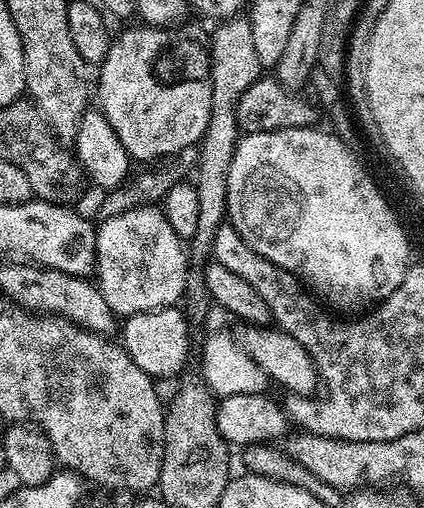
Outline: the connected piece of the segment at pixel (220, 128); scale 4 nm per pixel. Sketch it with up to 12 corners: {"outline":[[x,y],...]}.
{"outline":[[246,16],[214,26],[211,118],[197,146],[192,262],[227,221],[235,108],[265,66]]}

